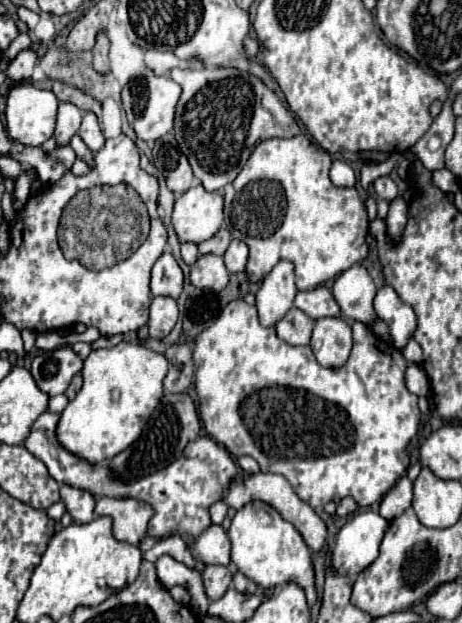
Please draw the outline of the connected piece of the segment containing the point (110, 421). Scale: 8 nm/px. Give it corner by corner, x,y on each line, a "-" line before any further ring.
119,342
113,348
91,350
83,362
83,386
61,412
57,440
89,464
103,464
131,446
163,396
167,358
141,344

